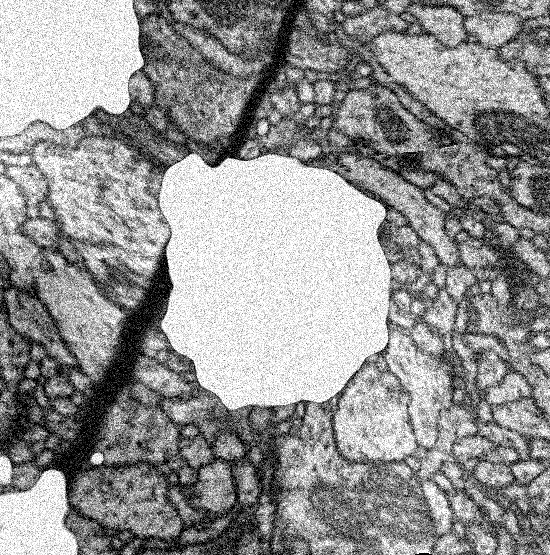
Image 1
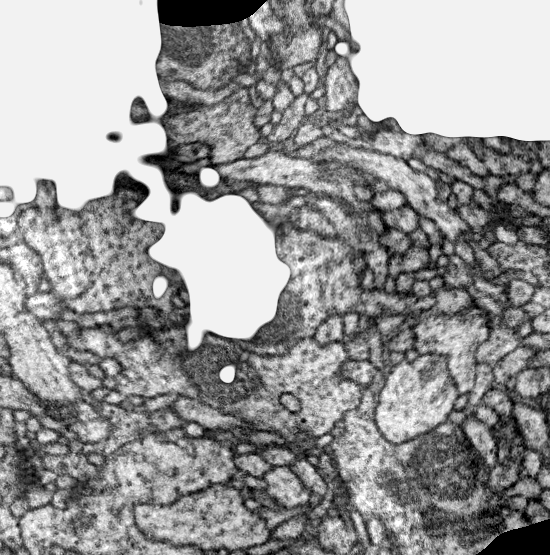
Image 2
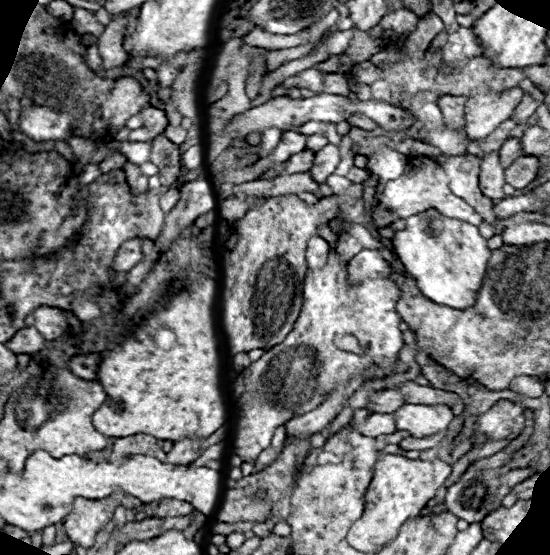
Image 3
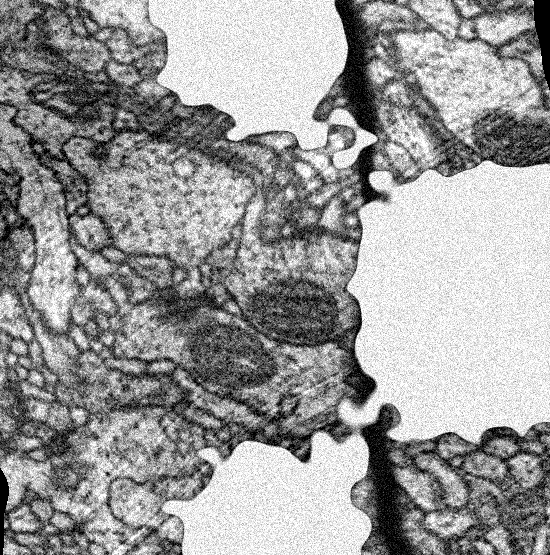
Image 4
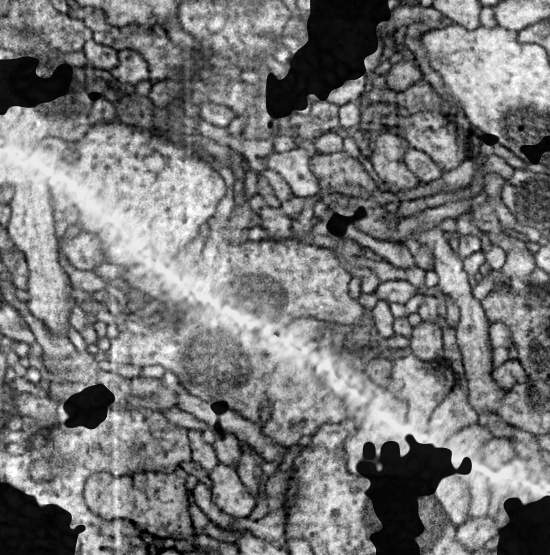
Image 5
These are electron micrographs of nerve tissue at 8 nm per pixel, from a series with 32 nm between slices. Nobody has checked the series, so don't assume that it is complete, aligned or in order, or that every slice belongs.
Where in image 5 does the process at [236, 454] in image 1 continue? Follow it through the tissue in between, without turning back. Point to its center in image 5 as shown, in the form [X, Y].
[227, 448]

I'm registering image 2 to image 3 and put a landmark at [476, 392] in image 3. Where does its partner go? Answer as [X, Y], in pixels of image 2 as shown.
[340, 496]

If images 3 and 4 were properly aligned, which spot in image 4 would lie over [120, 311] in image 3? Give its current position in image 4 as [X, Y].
[193, 132]

